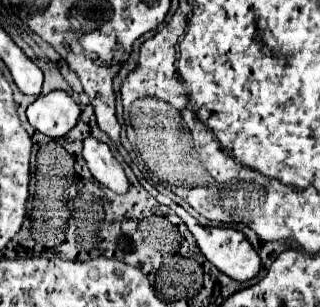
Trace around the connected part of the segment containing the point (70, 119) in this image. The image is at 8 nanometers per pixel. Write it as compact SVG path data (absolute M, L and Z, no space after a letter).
M53 90L45 96L39 96L27 108L29 124L49 138L65 136L75 126L79 114L81 106L65 90Z

